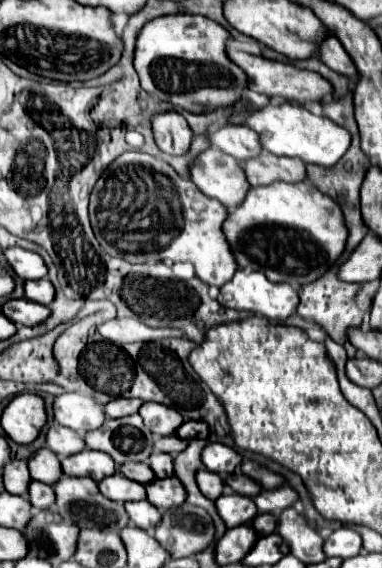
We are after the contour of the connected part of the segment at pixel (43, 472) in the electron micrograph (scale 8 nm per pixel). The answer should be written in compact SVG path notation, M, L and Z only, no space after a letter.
M39 449L29 461L29 473L31 473L31 479L35 481L41 481L41 483L47 483L47 485L55 485L55 479L59 479L59 475L63 473L61 471L61 463L59 459L53 455L51 449Z

